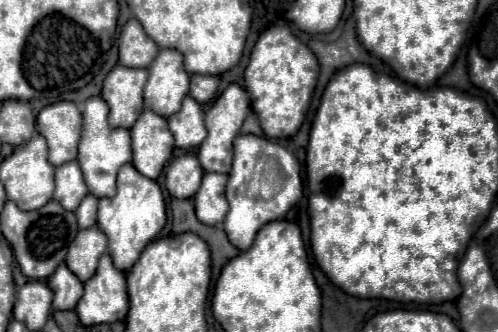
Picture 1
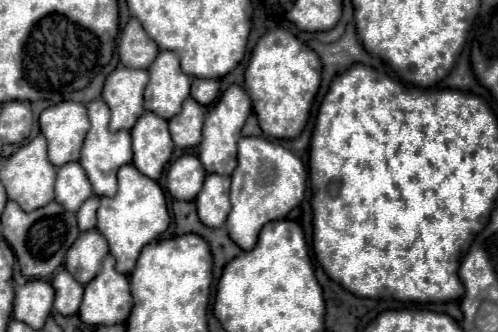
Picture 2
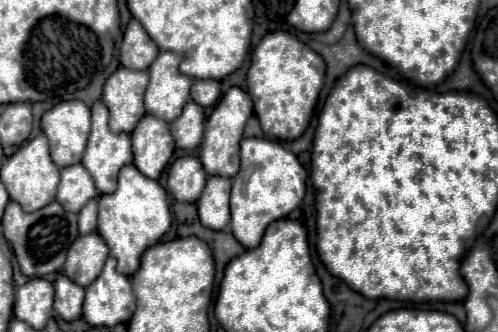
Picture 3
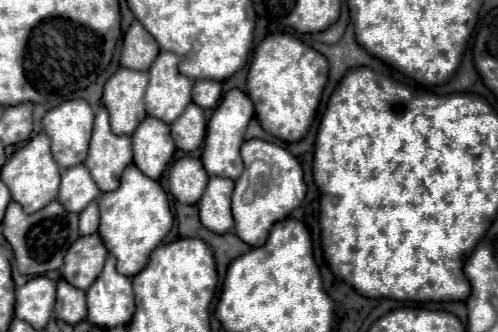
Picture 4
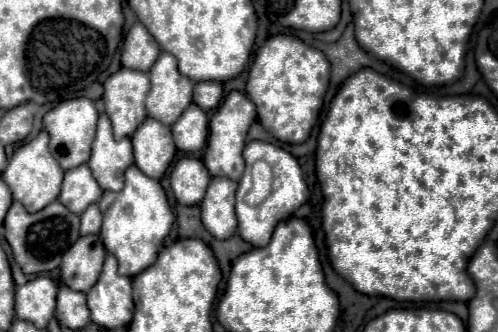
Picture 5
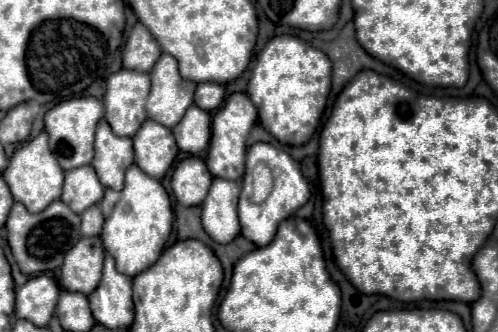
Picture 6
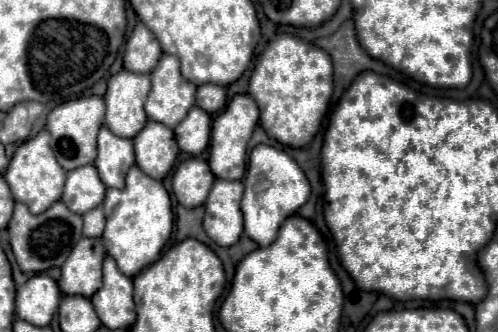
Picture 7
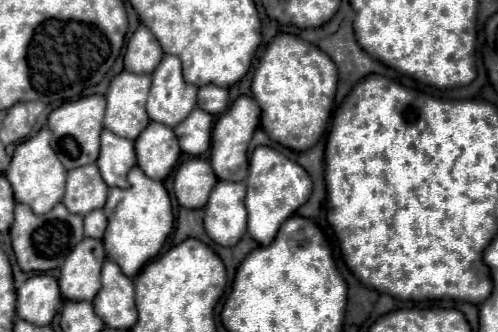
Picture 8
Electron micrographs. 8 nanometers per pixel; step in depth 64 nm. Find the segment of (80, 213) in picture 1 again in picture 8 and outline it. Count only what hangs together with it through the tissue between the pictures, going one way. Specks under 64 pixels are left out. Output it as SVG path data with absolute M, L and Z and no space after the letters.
M92 210L90 214L84 216L84 236L102 238L104 228L106 228L106 216L102 210Z

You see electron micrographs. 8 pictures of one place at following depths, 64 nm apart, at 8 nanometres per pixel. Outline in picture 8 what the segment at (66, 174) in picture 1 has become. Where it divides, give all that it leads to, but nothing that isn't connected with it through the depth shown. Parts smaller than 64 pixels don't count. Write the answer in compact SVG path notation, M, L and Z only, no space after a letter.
M88 164L68 172L62 202L70 212L84 216L96 208L102 208L106 204L106 194L108 186L104 184L96 164Z

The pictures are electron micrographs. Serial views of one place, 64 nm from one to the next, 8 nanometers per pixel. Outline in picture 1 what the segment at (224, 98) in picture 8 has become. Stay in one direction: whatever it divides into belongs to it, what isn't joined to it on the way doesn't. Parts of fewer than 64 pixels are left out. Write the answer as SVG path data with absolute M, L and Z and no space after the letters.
M200 74L190 76L190 96L200 104L208 104L210 100L214 100L216 92L218 92L216 76L200 76Z

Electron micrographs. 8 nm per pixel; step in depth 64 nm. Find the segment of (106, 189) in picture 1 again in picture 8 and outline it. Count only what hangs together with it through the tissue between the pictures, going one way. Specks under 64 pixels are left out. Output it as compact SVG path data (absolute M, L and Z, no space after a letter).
M108 130L100 134L100 156L96 160L104 182L112 188L126 188L126 174L136 164L134 142L120 138Z

